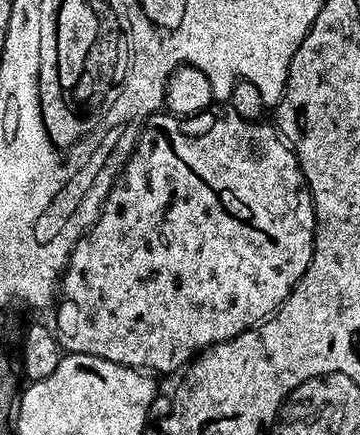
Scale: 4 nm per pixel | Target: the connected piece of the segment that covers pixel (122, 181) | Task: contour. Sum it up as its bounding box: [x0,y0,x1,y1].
[55,111,313,375]

